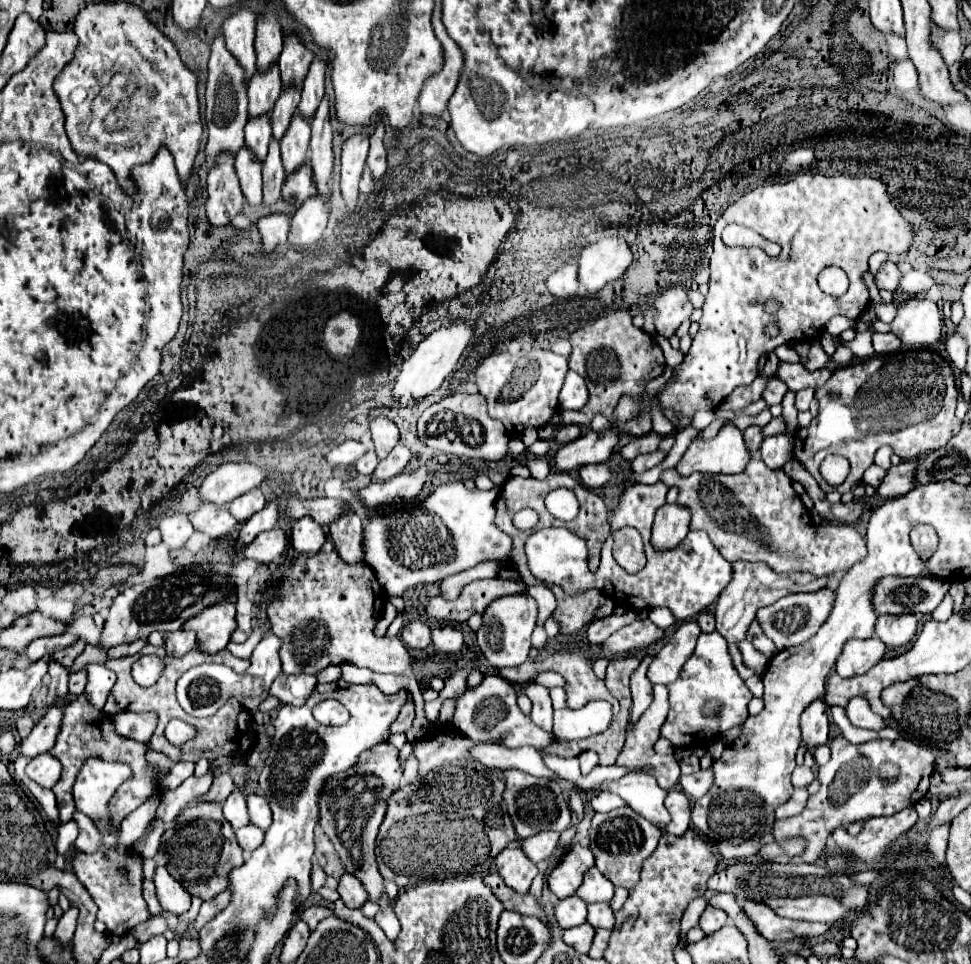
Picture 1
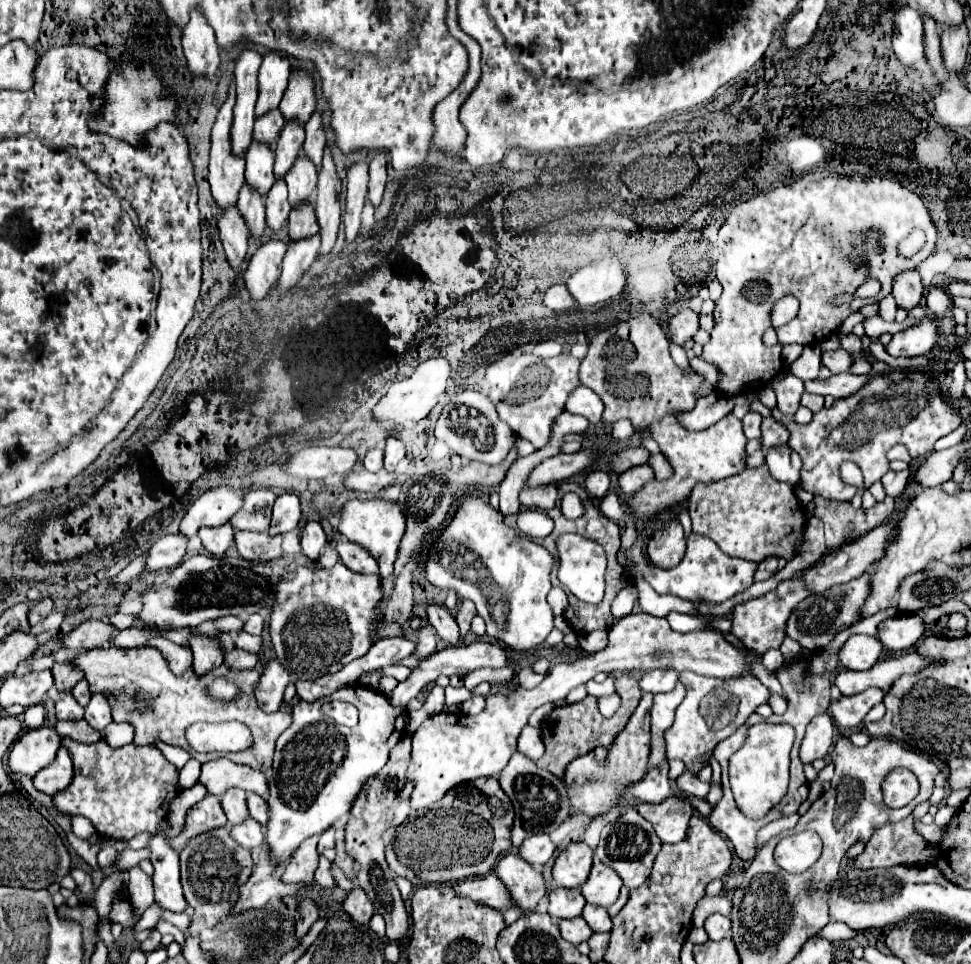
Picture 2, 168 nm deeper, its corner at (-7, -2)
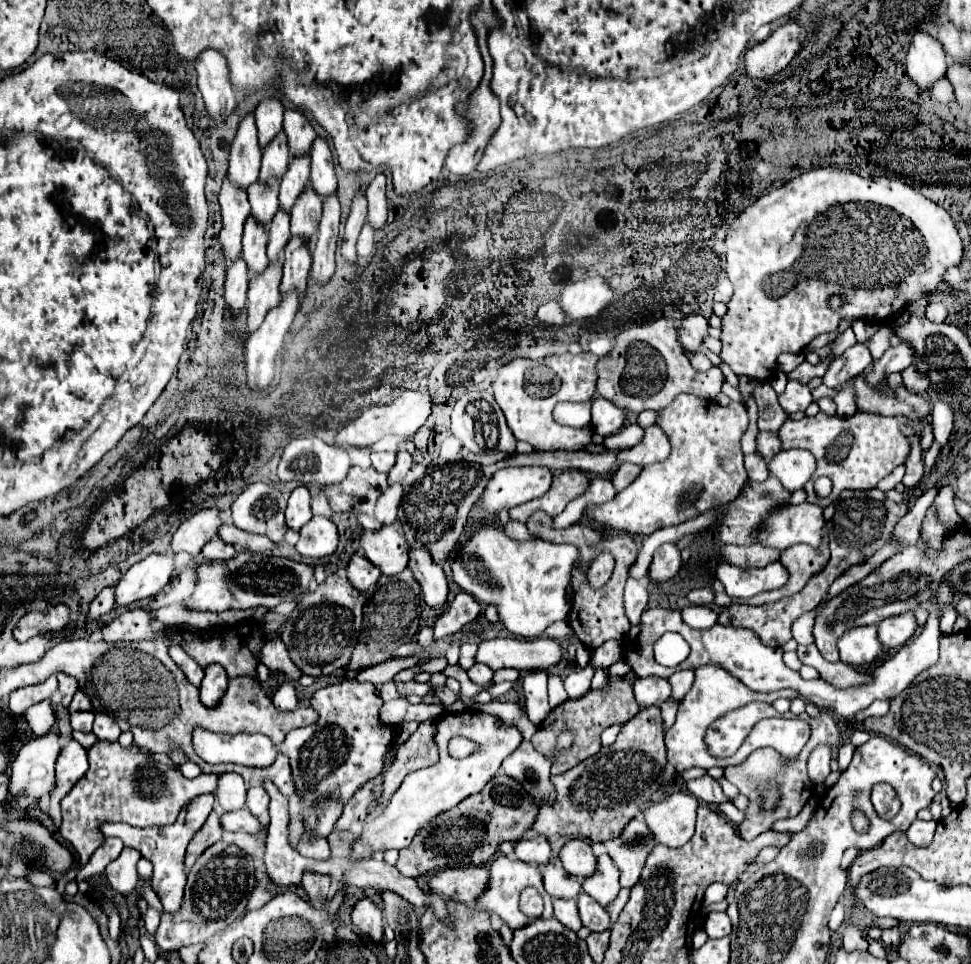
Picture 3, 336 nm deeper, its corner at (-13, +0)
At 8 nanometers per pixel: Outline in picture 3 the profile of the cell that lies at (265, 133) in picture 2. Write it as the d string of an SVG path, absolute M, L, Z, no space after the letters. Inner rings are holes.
M280 132L266 148L262 156L262 168L260 168L260 182L266 182L268 178L280 180L290 166L290 152L286 148L286 134Z

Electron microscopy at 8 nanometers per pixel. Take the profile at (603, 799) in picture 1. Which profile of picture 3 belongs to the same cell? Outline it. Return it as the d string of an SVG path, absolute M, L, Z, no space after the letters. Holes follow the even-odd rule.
M672 794L666 800L644 810L648 828L658 844L680 848L694 834L698 800L690 794Z

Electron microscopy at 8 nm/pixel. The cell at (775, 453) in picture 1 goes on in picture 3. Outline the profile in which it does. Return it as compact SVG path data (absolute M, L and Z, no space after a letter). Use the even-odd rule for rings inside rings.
M786 450L768 464L770 474L782 482L788 492L796 492L814 474L814 456L806 450Z

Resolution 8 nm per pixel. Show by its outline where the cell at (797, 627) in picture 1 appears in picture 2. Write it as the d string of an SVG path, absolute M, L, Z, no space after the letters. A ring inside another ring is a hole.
M864 574L858 580L840 584L840 586L832 586L830 590L826 590L822 594L810 594L808 598L804 598L792 610L792 614L786 622L786 636L796 640L806 650L824 650L840 630L858 622L856 614L858 614L860 606L864 604L864 598L868 596L866 582L868 582L868 574Z

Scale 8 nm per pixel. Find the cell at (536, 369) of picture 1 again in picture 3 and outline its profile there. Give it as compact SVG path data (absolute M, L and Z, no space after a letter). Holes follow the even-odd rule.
M580 352L580 354L560 354L560 356L548 356L548 358L542 358L542 360L524 360L524 358L516 358L512 360L510 364L502 366L498 370L498 378L494 380L494 398L498 402L498 406L502 408L506 420L508 420L508 426L512 430L512 434L516 436L516 440L524 440L528 444L534 446L534 450L540 450L540 452L554 452L554 450L582 450L584 446L592 444L592 426L584 426L584 428L558 428L558 424L552 420L552 410L556 406L556 402L562 402L562 400L568 400L568 402L586 402L592 398L592 394L596 392L596 380L598 380L598 374L596 378L564 378L564 380L558 380L554 378L552 380L552 374L556 376L564 376L568 370L570 372L576 372L574 364L580 364L580 372L584 372L584 364L582 360L594 364L594 372L596 372L596 362L598 362L598 356L590 354L590 352Z

